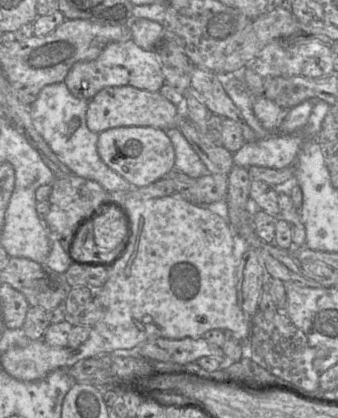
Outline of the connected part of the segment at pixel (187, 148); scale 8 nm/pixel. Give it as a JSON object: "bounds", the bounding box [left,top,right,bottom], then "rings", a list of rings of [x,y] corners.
{"bounds":[165,128,209,179],"rings":[[[177,128],[167,129],[165,132],[174,147],[175,170],[194,179],[198,179],[199,177],[209,173],[199,156]]]}

